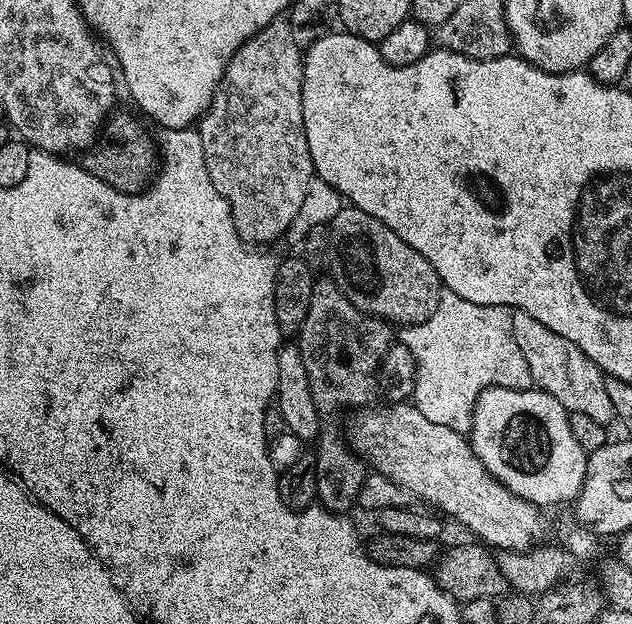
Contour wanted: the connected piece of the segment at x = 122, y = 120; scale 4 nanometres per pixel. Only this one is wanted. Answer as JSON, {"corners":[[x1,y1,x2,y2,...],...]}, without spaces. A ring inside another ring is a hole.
{"corners":[[121,108,115,109,106,119,100,137,89,150,80,154,80,165,84,172,104,180,112,188,125,194,141,194,154,181,160,165,160,151,155,139,129,114]]}

